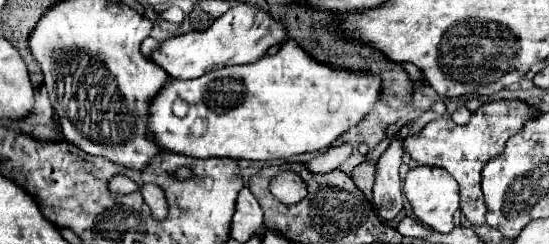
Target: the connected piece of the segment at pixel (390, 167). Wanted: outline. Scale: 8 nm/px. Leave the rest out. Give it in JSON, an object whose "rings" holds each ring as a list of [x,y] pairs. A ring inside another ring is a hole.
{"rings":[[[393,138],[385,154],[377,162],[377,178],[373,186],[373,202],[383,220],[393,220],[403,208],[399,166],[403,164],[403,138]]]}

